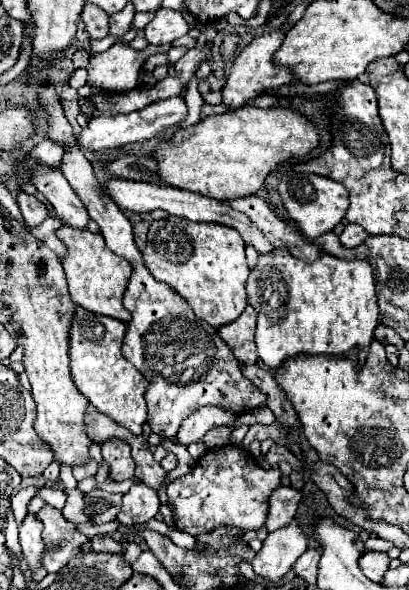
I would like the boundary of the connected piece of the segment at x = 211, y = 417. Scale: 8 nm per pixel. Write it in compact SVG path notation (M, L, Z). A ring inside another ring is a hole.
M205 406L195 414L191 414L187 420L183 420L175 438L179 444L189 446L193 442L203 442L203 436L217 424L233 424L233 422L235 422L235 416L231 416L231 412L215 406Z

